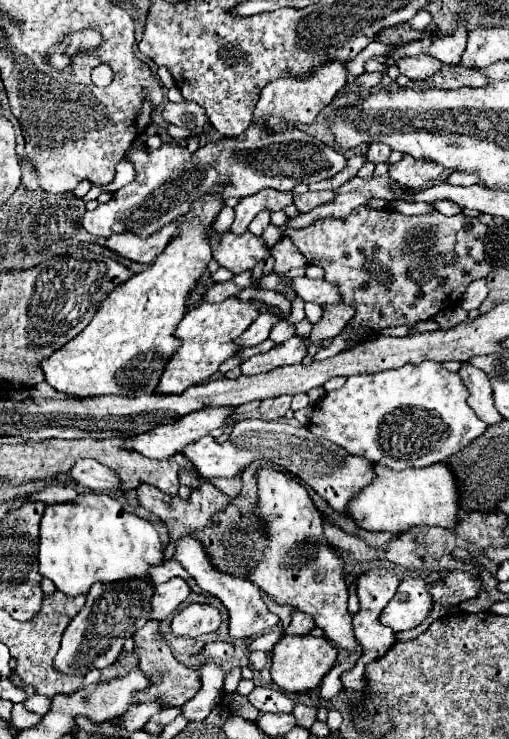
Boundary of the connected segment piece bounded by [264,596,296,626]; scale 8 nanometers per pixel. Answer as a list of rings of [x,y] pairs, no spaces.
[[[264,596],[264,602],[266,602],[266,606],[268,606],[274,614],[278,614],[278,616],[280,616],[280,622],[282,622],[284,626],[288,626],[288,624],[290,624],[292,614],[296,612],[294,608],[290,608],[290,606],[280,606],[280,604],[276,604],[272,598],[268,598],[268,596]]]

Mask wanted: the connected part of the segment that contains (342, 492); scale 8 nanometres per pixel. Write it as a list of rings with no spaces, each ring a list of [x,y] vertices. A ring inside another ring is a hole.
[[[238,420],[226,442],[216,442],[212,436],[202,436],[202,440],[186,444],[186,448],[182,448],[182,454],[204,478],[234,478],[236,474],[246,472],[254,462],[260,462],[262,466],[280,466],[282,470],[298,476],[336,512],[346,512],[346,504],[350,502],[350,498],[374,480],[372,462],[368,462],[366,458],[350,456],[343,448],[314,436],[308,428],[292,426],[282,420]]]

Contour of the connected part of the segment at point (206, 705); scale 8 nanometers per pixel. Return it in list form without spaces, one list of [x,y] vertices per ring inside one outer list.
[[[204,662],[200,666],[200,678],[202,678],[200,692],[182,706],[182,716],[188,720],[204,720],[210,714],[210,710],[220,702],[222,696],[224,670],[220,664]]]

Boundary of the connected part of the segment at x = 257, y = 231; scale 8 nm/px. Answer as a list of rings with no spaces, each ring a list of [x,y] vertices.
[[[264,210],[264,212],[260,212],[260,214],[252,220],[252,224],[250,224],[248,230],[250,230],[254,236],[262,236],[262,232],[266,230],[268,224],[270,224],[270,212]]]

